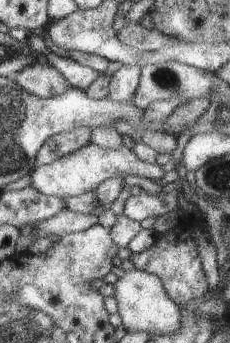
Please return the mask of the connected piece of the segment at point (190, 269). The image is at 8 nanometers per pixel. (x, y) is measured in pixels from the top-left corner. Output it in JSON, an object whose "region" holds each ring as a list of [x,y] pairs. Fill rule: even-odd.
{"region":[[[184,214],[180,224],[176,226],[176,231],[175,228],[172,228],[172,230],[158,234],[156,242],[148,250],[144,250],[142,253],[132,253],[129,257],[134,264],[134,268],[158,275],[158,278],[162,279],[170,298],[173,298],[173,301],[180,306],[186,306],[188,302],[198,300],[207,292],[208,283],[202,269],[198,246],[196,246],[193,236],[188,237],[188,227],[192,227],[194,232],[195,228],[200,225],[200,221],[190,219],[188,214]],[[176,232],[180,232],[180,234]]]}

